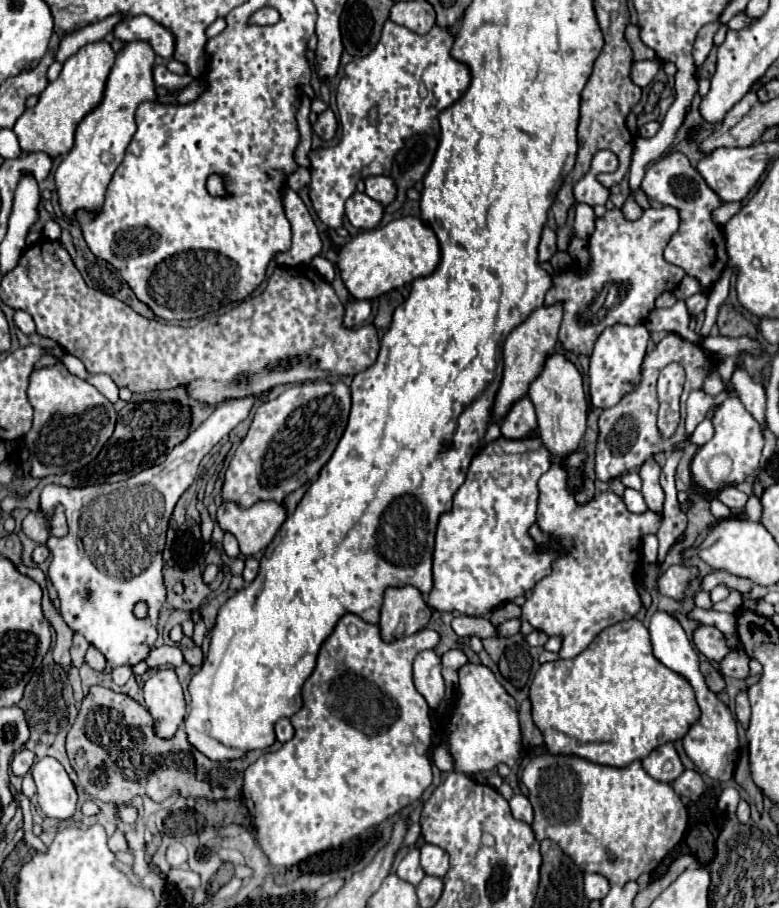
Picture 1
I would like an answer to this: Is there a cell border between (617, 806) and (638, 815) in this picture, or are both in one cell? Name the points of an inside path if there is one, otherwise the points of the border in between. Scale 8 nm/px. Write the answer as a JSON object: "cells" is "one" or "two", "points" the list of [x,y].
{"cells":"one","points":[[630,808]]}

